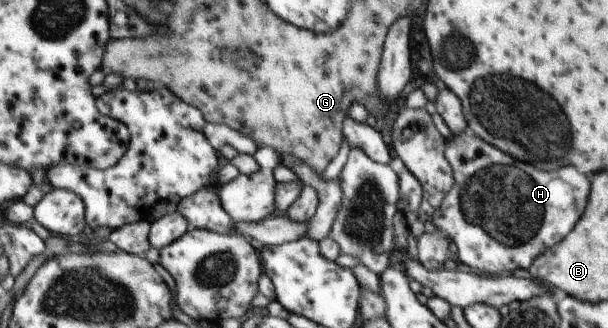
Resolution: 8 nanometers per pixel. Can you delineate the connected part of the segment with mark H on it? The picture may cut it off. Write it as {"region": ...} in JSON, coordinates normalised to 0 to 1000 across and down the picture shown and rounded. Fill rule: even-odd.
{"region":[[[770,396],[732,424],[732,485],[745,515],[747,567],[729,604],[724,634],[711,655],[709,680],[747,738],[753,765],[753,802],[798,835],[821,841],[842,832],[849,820],[868,823],[885,777],[923,741],[961,662],[967,637],[974,552],[970,537],[946,506],[888,521],[868,497],[842,485],[839,473],[826,466],[822,454],[809,448]]]}

